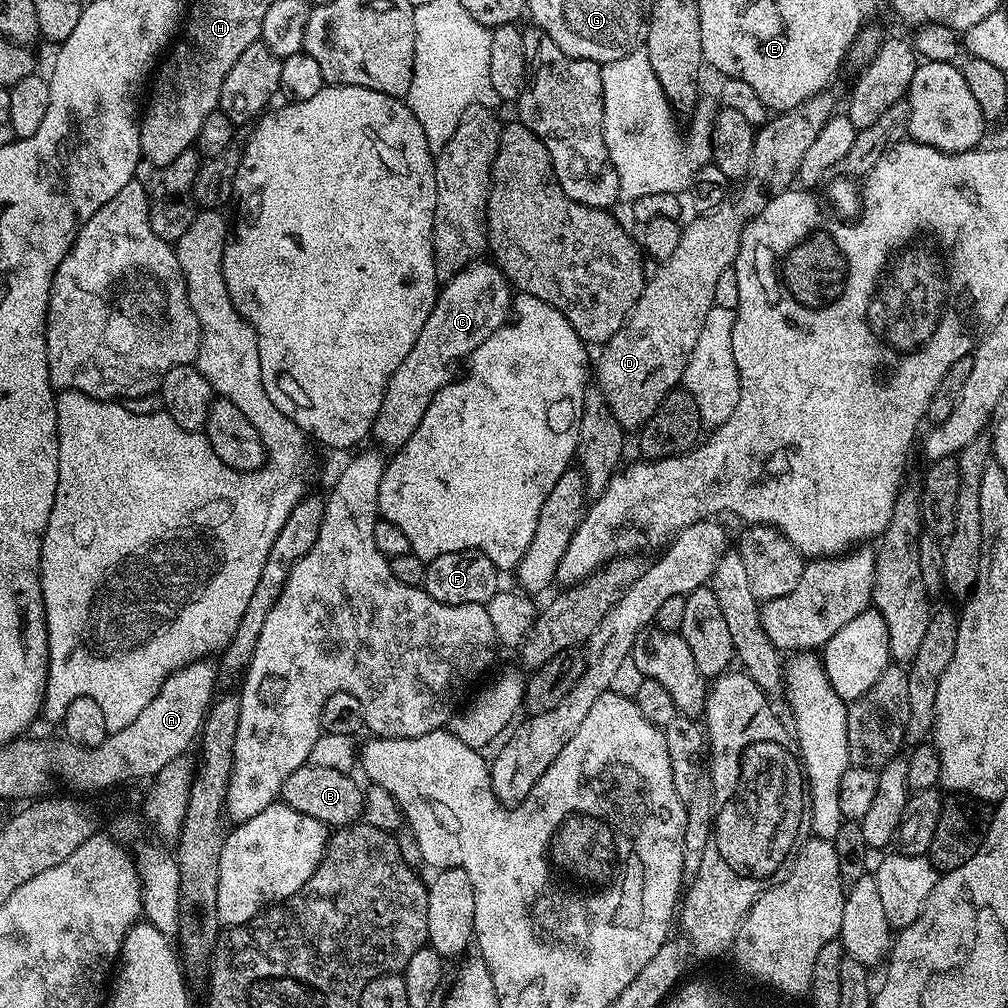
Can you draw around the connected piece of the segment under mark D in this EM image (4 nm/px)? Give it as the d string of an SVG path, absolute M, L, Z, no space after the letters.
M825 90L814 94L810 98L806 98L806 102L802 102L798 106L794 106L790 110L773 115L768 123L763 125L756 132L756 141L754 142L754 154L750 158L750 170L745 174L743 180L739 181L729 191L726 198L722 198L722 202L718 202L718 206L709 212L701 212L693 215L693 220L689 224L685 223L680 229L680 237L678 238L678 246L674 249L674 254L670 254L670 258L666 258L659 265L660 268L656 273L647 277L642 294L638 298L638 302L632 308L632 313L628 315L628 320L625 324L616 331L611 338L606 341L599 349L600 361L595 361L594 364L594 380L598 385L600 392L606 398L606 402L610 406L610 410L614 414L614 418L620 423L621 428L625 430L639 430L643 428L644 423L651 418L654 410L658 410L658 406L662 402L662 398L666 398L666 394L672 391L683 381L684 371L688 365L690 354L694 350L694 346L698 346L698 334L702 334L702 326L706 322L706 314L710 314L710 310L714 306L714 286L718 286L718 278L727 268L733 267L736 262L736 255L740 249L740 239L742 238L742 230L746 230L746 226L753 220L770 201L783 192L789 191L797 183L796 175L798 174L798 166L802 166L802 158L806 155L806 150L814 142L814 138L818 138L818 133L821 132L822 126L826 126L826 122L837 111L836 96L832 90Z

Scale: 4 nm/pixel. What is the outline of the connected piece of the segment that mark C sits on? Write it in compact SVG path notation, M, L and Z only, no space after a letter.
M484 258L477 259L461 272L454 273L449 280L443 281L442 287L437 291L434 306L430 310L430 318L426 318L426 326L422 326L422 334L418 334L414 347L410 349L410 354L406 354L406 362L402 362L402 366L394 370L394 374L388 379L387 386L384 387L384 397L380 400L380 409L376 411L371 435L377 436L386 447L392 448L391 450L399 450L410 438L410 434L414 434L434 394L438 394L438 390L442 390L457 379L462 365L474 349L482 346L486 338L490 338L498 329L509 323L508 311L513 311L514 308L513 289L495 263L485 260Z

